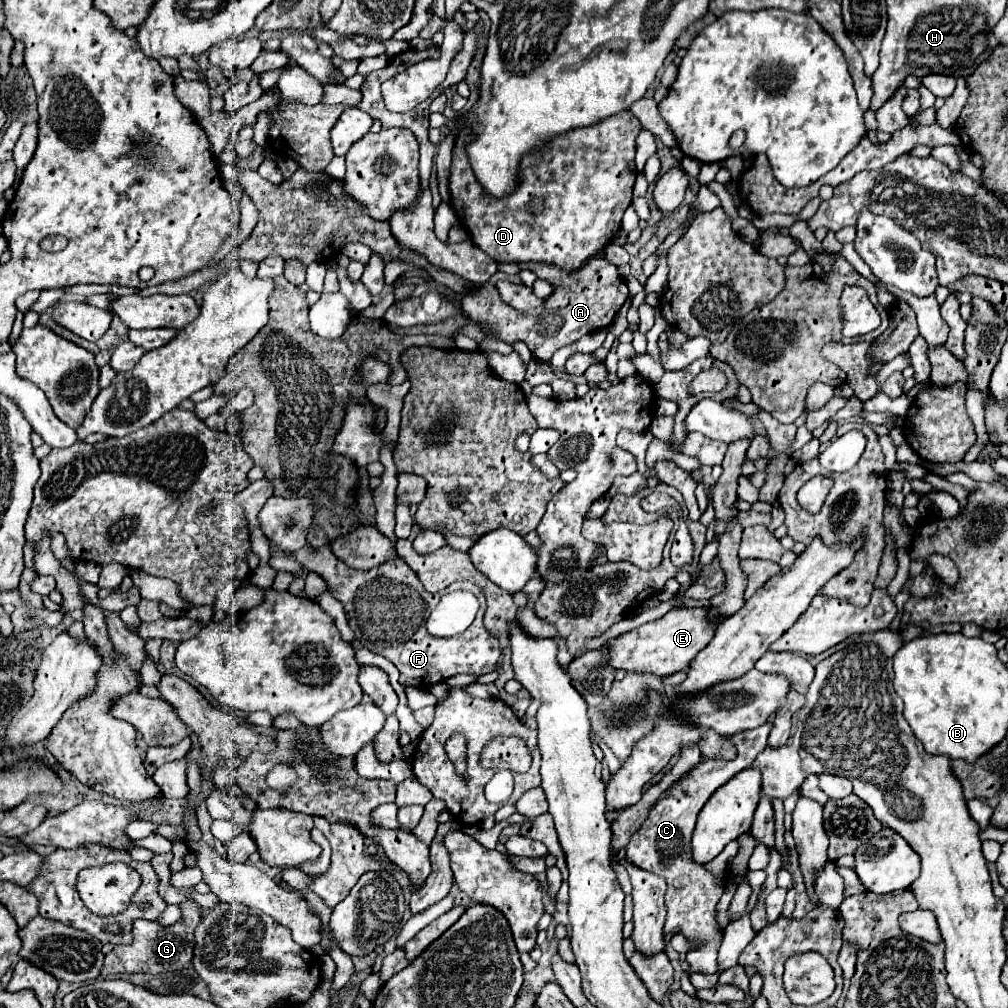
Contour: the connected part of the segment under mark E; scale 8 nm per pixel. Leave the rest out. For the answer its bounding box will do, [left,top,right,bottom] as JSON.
[606,609,716,677]

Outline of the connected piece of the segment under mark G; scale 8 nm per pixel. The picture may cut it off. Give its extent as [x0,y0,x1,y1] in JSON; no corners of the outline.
[102,901,202,977]

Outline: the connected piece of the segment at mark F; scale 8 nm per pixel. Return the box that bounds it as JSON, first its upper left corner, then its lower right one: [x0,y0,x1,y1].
[294,545,502,689]

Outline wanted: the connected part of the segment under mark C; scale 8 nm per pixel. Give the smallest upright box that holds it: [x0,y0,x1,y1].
[626,723,772,975]

